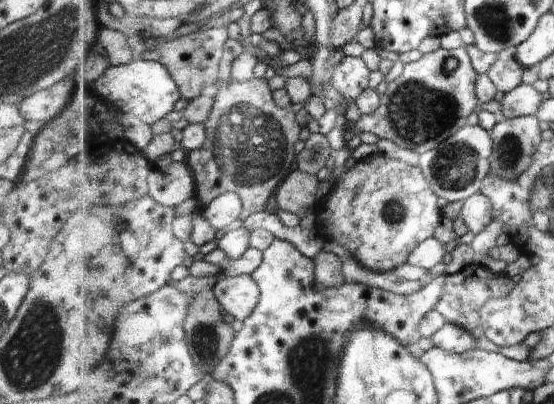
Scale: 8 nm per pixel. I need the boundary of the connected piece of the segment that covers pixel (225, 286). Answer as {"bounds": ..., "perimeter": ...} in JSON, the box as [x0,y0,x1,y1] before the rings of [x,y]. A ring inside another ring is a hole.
{"bounds":[214,275,261,319],"perimeter":[[[253,275],[222,276],[214,289],[216,298],[223,304],[223,310],[236,319],[250,319],[255,314],[261,299],[261,288]]]}

